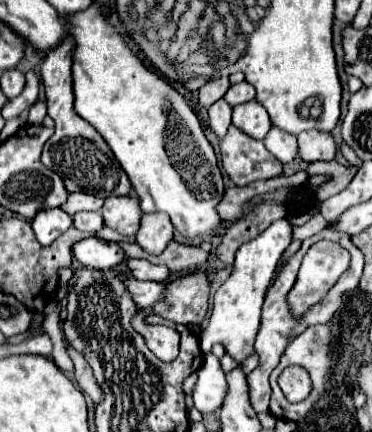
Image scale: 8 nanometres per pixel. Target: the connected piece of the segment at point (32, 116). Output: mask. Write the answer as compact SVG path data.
M38 100L36 104L30 108L30 112L28 112L28 124L34 124L34 126L38 126L38 124L42 124L42 120L44 120L44 116L46 115L46 102Z

